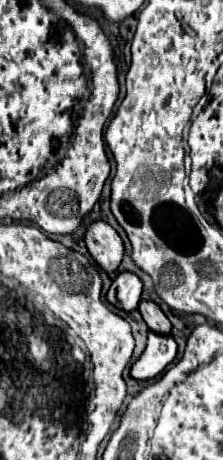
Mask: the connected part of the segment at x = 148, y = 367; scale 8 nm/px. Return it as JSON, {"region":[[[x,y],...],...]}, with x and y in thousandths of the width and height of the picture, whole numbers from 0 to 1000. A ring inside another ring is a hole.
{"region":[[[673,720],[646,767],[628,772],[619,785],[601,785],[601,793],[583,802],[592,824],[610,824],[610,828],[691,824],[789,780],[789,763],[798,763],[798,750],[762,728],[735,733],[735,728],[691,728]]]}

